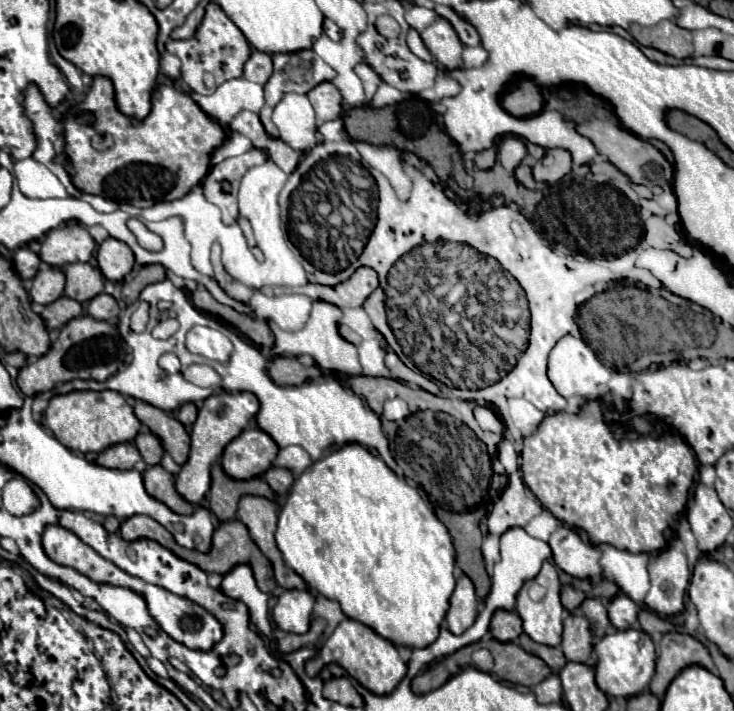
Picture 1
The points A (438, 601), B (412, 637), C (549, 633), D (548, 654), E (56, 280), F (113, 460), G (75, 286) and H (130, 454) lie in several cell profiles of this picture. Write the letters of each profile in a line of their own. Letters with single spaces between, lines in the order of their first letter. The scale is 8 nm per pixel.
A B
C
D
E
F H
G

